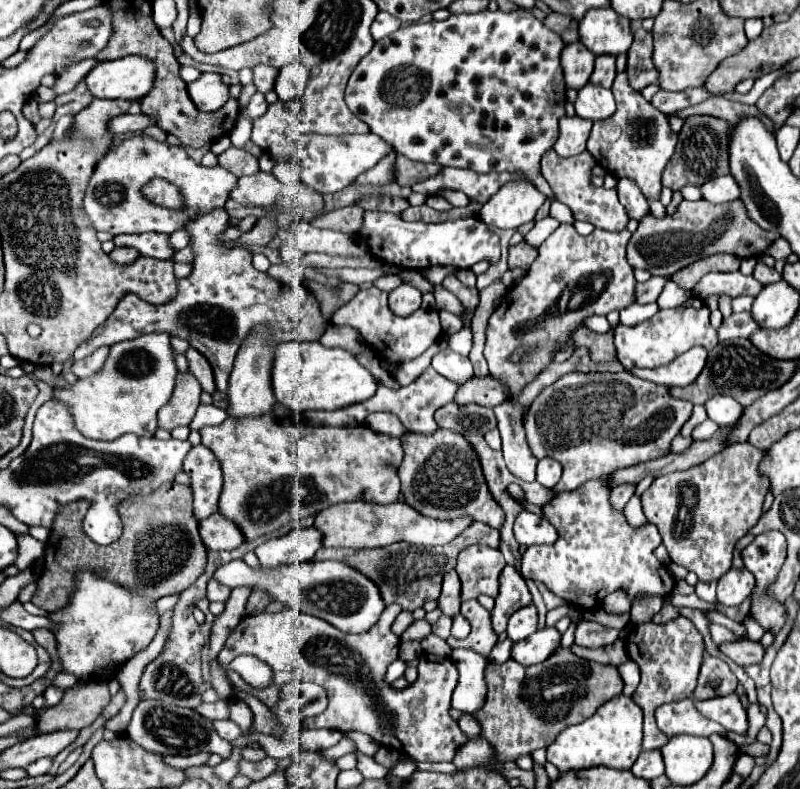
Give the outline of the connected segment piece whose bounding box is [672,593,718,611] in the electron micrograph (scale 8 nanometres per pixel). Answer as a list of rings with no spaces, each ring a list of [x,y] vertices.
[[[692,593],[692,595],[672,595],[672,605],[676,605],[676,609],[680,609],[680,607],[698,607],[698,609],[704,609],[704,611],[706,611],[706,607],[718,607],[718,603],[702,601],[696,593]]]

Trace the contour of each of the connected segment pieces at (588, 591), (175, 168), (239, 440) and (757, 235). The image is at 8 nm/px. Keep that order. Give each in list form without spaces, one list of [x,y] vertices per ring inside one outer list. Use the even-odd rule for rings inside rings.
[[[592,479],[576,491],[560,493],[546,503],[544,515],[558,529],[560,537],[552,545],[526,549],[522,555],[522,575],[546,583],[564,601],[582,609],[598,609],[602,599],[618,587],[624,587],[630,599],[638,593],[660,597],[672,593],[674,579],[654,557],[654,549],[660,545],[658,529],[650,523],[640,529],[630,527],[624,515],[610,507],[608,497],[610,493],[602,479]]]
[[[136,135],[124,139],[96,165],[84,195],[84,209],[96,231],[110,231],[112,235],[146,233],[146,231],[174,233],[186,221],[194,219],[194,215],[204,215],[208,211],[224,207],[228,193],[234,187],[236,187],[236,177],[230,171],[222,169],[220,165],[212,169],[196,165],[186,155],[184,147],[174,147],[168,143],[158,143],[152,137]],[[156,177],[166,179],[168,183],[180,189],[180,195],[184,199],[182,209],[168,209],[156,205],[142,195],[142,187]]]
[[[260,415],[258,419],[228,417],[220,425],[208,425],[200,429],[200,435],[202,443],[218,457],[224,473],[218,513],[234,521],[246,541],[254,541],[260,535],[270,535],[298,517],[302,519],[316,515],[336,503],[352,503],[356,499],[362,499],[376,505],[390,505],[398,501],[400,495],[398,467],[404,459],[402,441],[386,433],[372,431],[368,425],[344,429],[308,427],[292,419]]]
[[[704,199],[682,201],[674,215],[666,215],[664,219],[648,215],[642,219],[628,243],[628,259],[634,269],[672,277],[682,267],[716,253],[728,253],[740,259],[758,257],[776,239],[778,233],[758,227],[758,223],[746,215],[746,207],[742,207],[740,199],[730,203],[706,203]]]

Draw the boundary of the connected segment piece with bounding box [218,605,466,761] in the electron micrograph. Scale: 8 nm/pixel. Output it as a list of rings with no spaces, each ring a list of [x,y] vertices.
[[[388,605],[374,629],[354,635],[342,633],[324,619],[294,611],[290,607],[278,613],[262,611],[258,615],[246,615],[218,653],[218,663],[226,667],[240,653],[256,655],[268,663],[274,669],[274,683],[268,689],[250,687],[234,671],[226,671],[226,677],[230,679],[234,691],[248,693],[270,709],[278,705],[280,689],[290,681],[312,681],[324,687],[328,691],[328,709],[322,715],[306,719],[306,729],[326,727],[336,731],[362,731],[376,739],[382,747],[408,753],[416,761],[452,761],[456,749],[466,743],[466,737],[458,729],[458,723],[450,717],[450,697],[458,677],[456,665],[450,657],[422,653],[418,679],[402,691],[394,691],[382,681],[386,667],[398,655],[398,637],[390,631],[390,625],[400,611],[402,609],[398,605]]]

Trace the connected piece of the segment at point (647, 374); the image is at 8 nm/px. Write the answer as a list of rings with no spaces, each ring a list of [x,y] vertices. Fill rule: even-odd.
[[[692,347],[690,351],[682,353],[678,359],[674,359],[668,365],[662,365],[656,369],[630,369],[630,373],[658,385],[686,387],[700,375],[702,367],[706,365],[706,357],[708,357],[708,351],[704,347]]]

